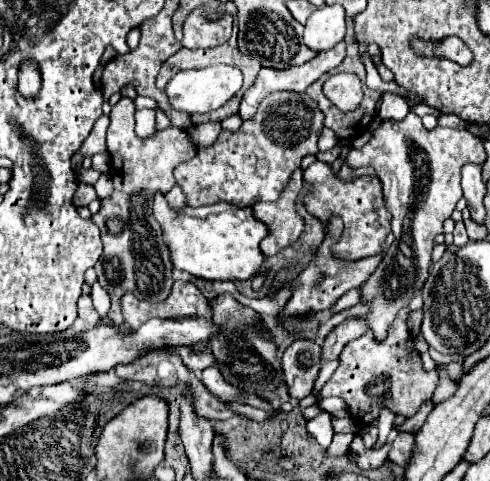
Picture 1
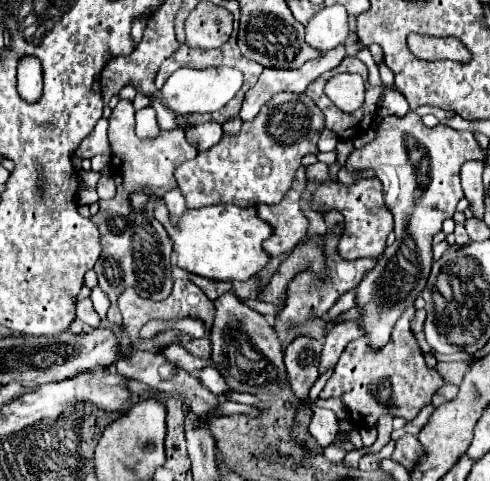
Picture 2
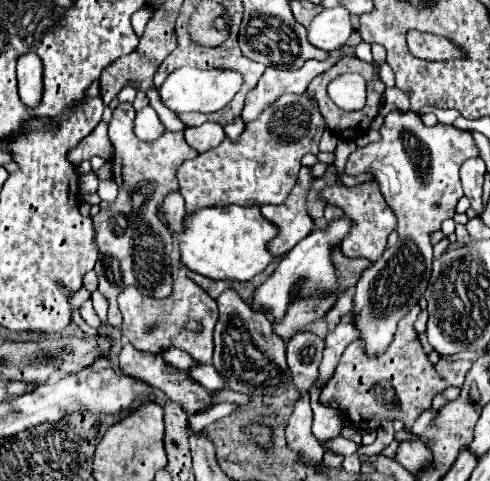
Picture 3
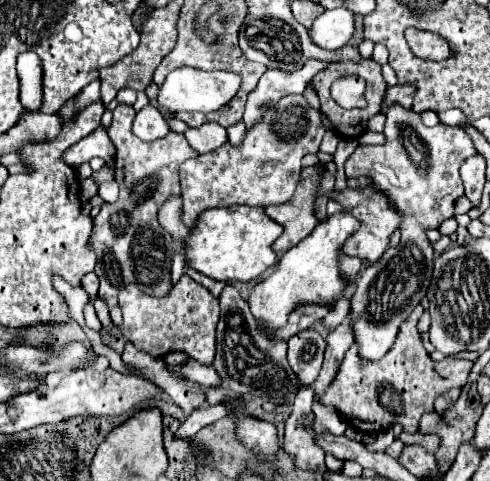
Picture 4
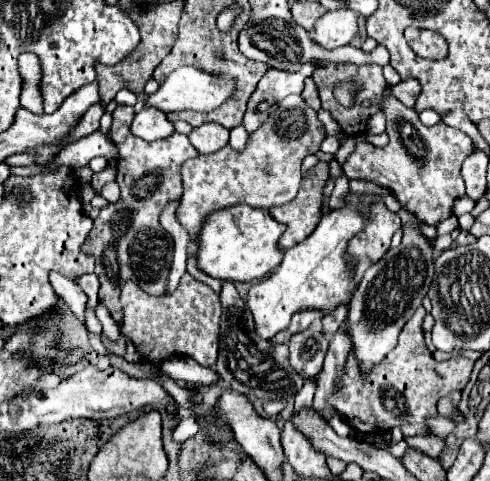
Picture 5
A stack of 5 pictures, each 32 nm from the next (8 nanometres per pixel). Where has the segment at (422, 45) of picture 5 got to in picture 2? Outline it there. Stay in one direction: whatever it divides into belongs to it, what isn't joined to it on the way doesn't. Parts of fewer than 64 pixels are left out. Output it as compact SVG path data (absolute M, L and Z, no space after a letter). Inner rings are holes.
M412 34L408 36L408 46L414 56L424 60L456 60L456 62L470 62L468 48L456 38L432 38Z

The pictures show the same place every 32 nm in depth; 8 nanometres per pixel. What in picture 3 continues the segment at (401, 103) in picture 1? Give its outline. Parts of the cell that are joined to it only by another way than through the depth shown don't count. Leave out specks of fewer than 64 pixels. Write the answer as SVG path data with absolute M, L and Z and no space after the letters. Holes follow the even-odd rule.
M386 88L384 92L384 100L380 106L380 116L386 116L388 112L398 110L398 112L408 112L410 104L408 104L408 94L400 92L400 88Z

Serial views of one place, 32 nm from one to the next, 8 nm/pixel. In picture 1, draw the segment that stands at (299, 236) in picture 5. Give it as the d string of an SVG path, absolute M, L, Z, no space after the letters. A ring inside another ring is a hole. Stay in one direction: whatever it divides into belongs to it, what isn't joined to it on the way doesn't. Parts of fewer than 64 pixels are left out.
M296 170L276 202L256 202L252 206L254 218L268 226L268 236L260 242L260 250L264 252L264 256L278 254L300 236L304 220L298 216L294 206L302 184L302 170Z

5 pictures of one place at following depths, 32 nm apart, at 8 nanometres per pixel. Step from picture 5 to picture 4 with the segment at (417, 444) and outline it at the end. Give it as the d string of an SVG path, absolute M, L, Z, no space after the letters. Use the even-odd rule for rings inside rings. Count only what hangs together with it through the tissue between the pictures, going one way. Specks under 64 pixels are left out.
M402 431L399 439L405 444L420 444L432 454L436 453L439 446L439 438L435 435L408 434Z

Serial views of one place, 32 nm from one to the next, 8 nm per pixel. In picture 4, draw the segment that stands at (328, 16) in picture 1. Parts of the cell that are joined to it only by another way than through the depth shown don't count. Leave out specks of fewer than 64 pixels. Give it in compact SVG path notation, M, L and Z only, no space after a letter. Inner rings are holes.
M346 8L324 10L308 30L310 40L324 50L338 50L354 34L354 14Z

